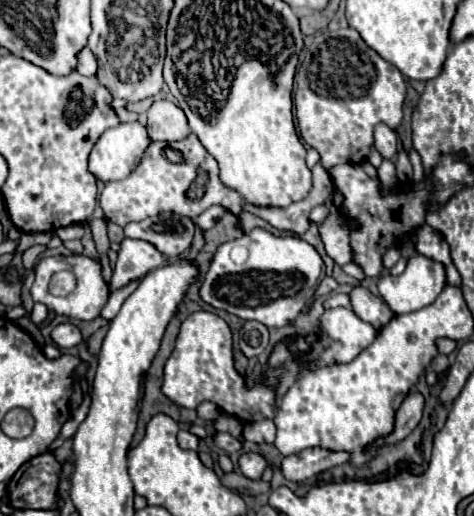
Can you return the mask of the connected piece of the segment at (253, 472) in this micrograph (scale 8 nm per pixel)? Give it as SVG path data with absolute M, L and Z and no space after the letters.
M243 453L239 457L239 469L249 479L261 479L261 473L265 467L267 467L267 461L259 453Z

